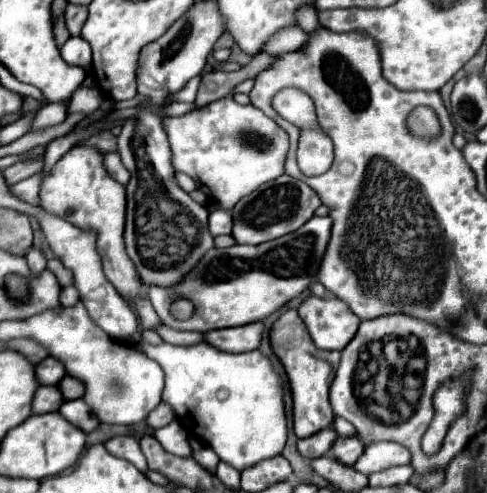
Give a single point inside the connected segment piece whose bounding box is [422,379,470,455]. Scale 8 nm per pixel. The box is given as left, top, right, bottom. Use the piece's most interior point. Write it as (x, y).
(449, 404)

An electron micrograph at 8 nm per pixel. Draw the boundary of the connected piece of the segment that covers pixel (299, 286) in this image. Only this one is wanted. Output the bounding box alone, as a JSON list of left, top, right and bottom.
[148,217,330,333]

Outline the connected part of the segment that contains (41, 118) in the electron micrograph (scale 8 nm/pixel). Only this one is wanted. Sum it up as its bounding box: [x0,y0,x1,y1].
[30,103,66,131]

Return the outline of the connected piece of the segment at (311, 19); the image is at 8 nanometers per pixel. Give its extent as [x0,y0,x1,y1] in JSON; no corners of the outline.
[298,11,322,33]

